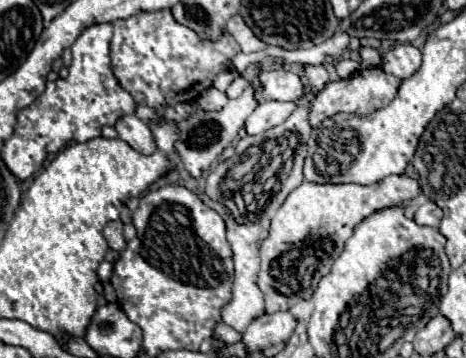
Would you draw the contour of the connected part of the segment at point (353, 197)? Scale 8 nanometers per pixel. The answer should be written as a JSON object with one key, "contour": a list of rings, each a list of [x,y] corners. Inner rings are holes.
{"contour":[[[389,175],[379,183],[373,185],[359,185],[359,183],[311,183],[303,181],[295,191],[289,193],[281,209],[277,211],[275,219],[271,221],[269,237],[261,245],[261,271],[259,271],[259,289],[265,295],[267,313],[275,311],[289,311],[299,299],[311,299],[313,291],[321,277],[331,271],[333,261],[341,255],[345,241],[353,235],[357,223],[367,219],[371,213],[385,209],[385,207],[401,207],[405,201],[415,199],[421,195],[421,185],[417,179],[409,175]]]}

